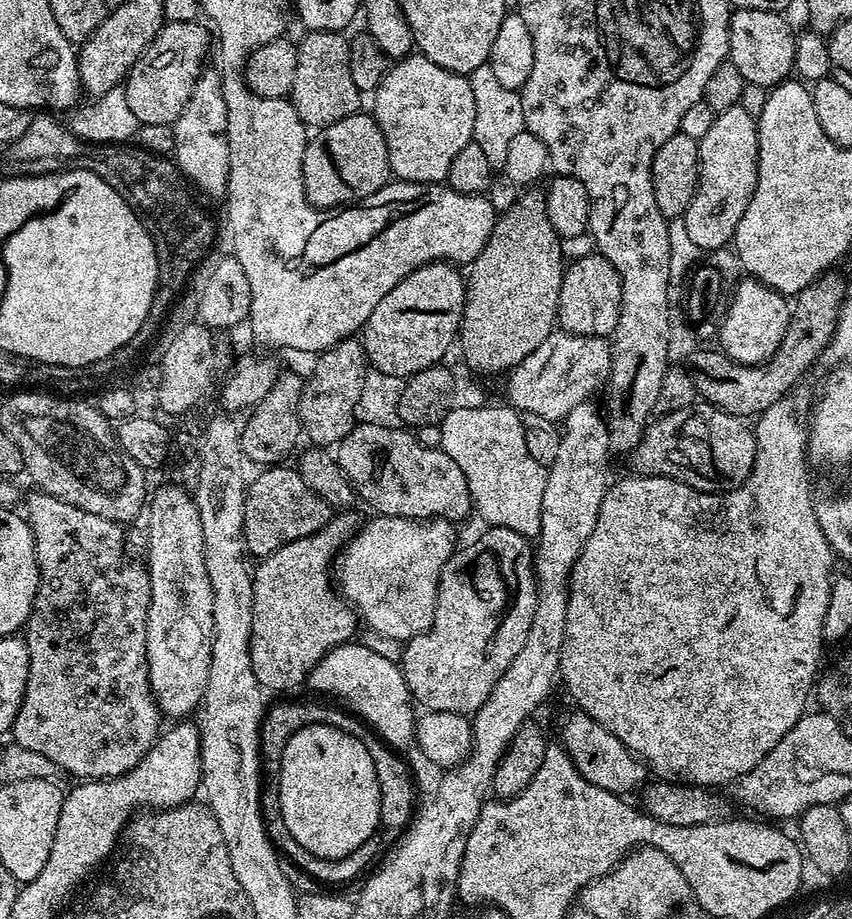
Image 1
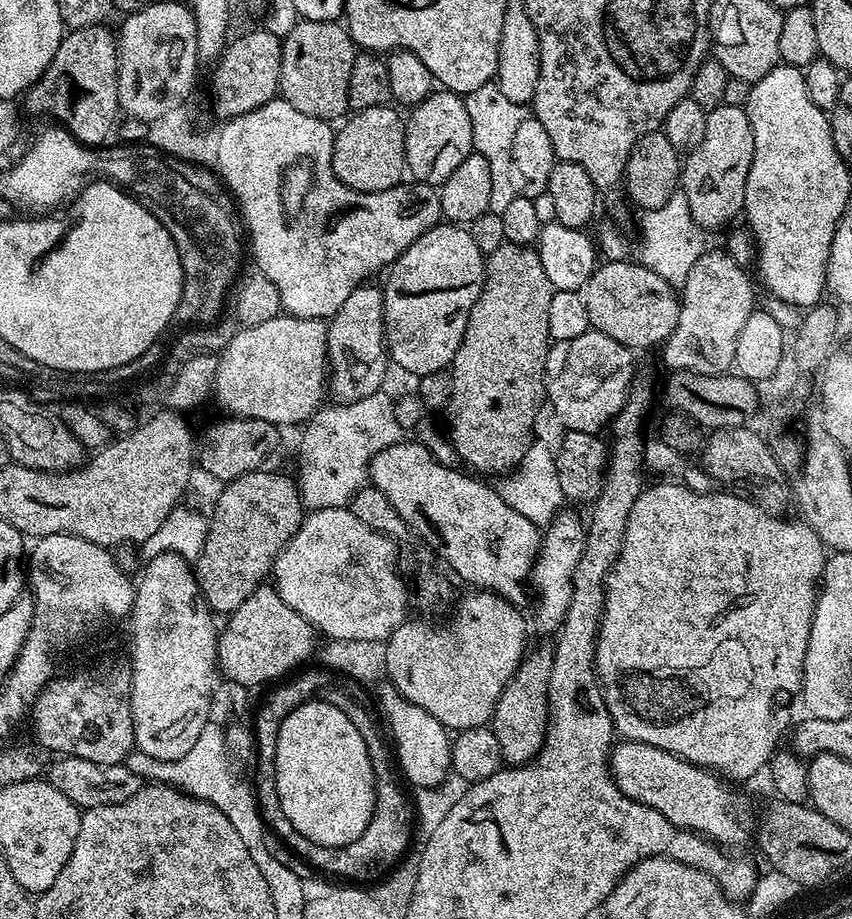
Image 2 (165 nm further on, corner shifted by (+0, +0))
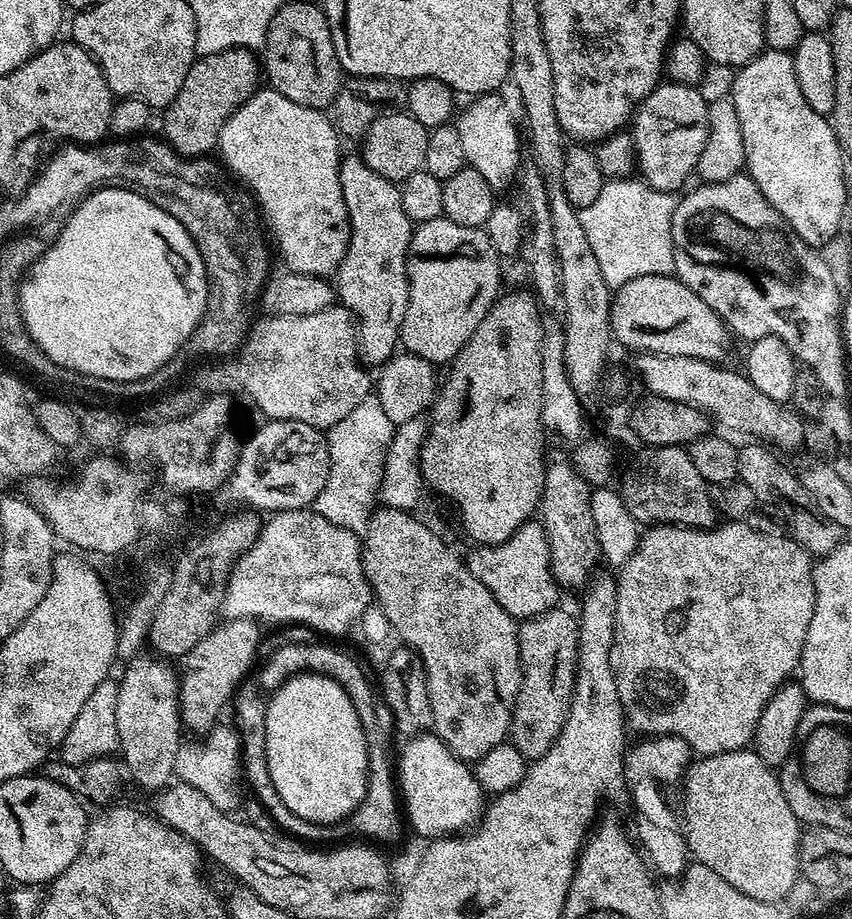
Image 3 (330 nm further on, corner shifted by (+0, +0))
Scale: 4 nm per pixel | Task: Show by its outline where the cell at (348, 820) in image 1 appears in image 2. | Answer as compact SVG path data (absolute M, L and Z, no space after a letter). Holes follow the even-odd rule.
M307 700L280 723L276 785L294 830L318 846L342 847L361 838L374 812L375 778L358 726L338 706L324 700Z

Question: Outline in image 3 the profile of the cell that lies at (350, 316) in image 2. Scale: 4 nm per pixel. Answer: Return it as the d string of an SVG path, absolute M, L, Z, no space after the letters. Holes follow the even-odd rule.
M345 155L341 159L340 185L352 233L346 254L334 274L334 292L339 303L352 311L356 321L356 342L360 346L361 364L383 366L397 355L402 318L406 318L406 262L414 222L402 206L397 181L374 174L374 170L366 166L363 155Z

